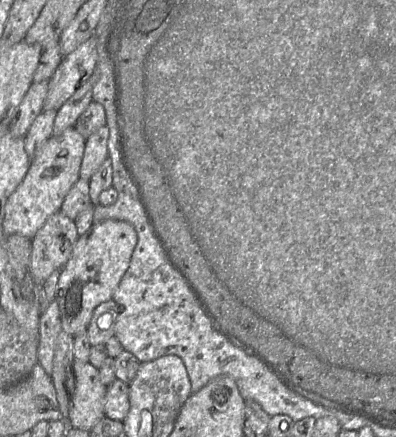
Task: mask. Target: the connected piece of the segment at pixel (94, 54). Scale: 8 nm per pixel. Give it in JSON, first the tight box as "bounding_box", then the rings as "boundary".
{"bounding_box":[44,35,98,111],"boundary":[[[93,35],[72,53],[63,57],[48,82],[44,110],[58,111],[94,72],[98,61],[97,39]]]}

